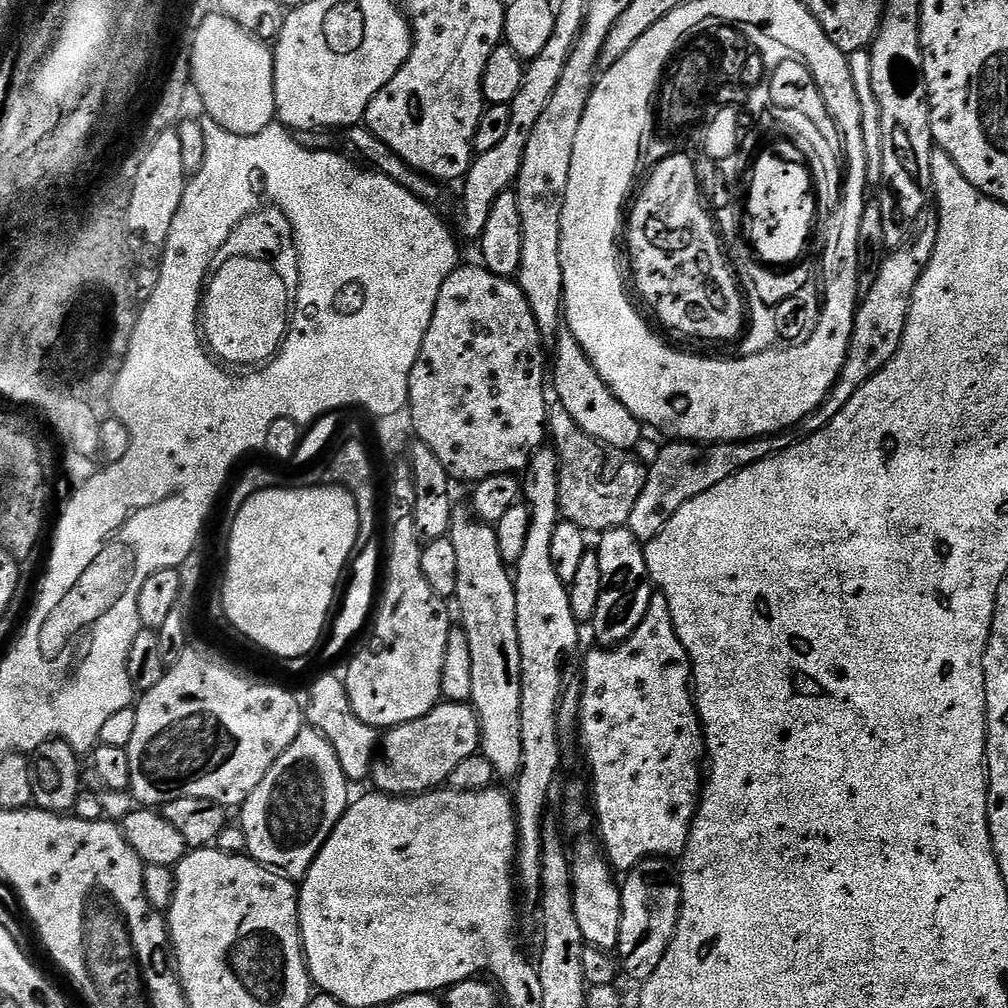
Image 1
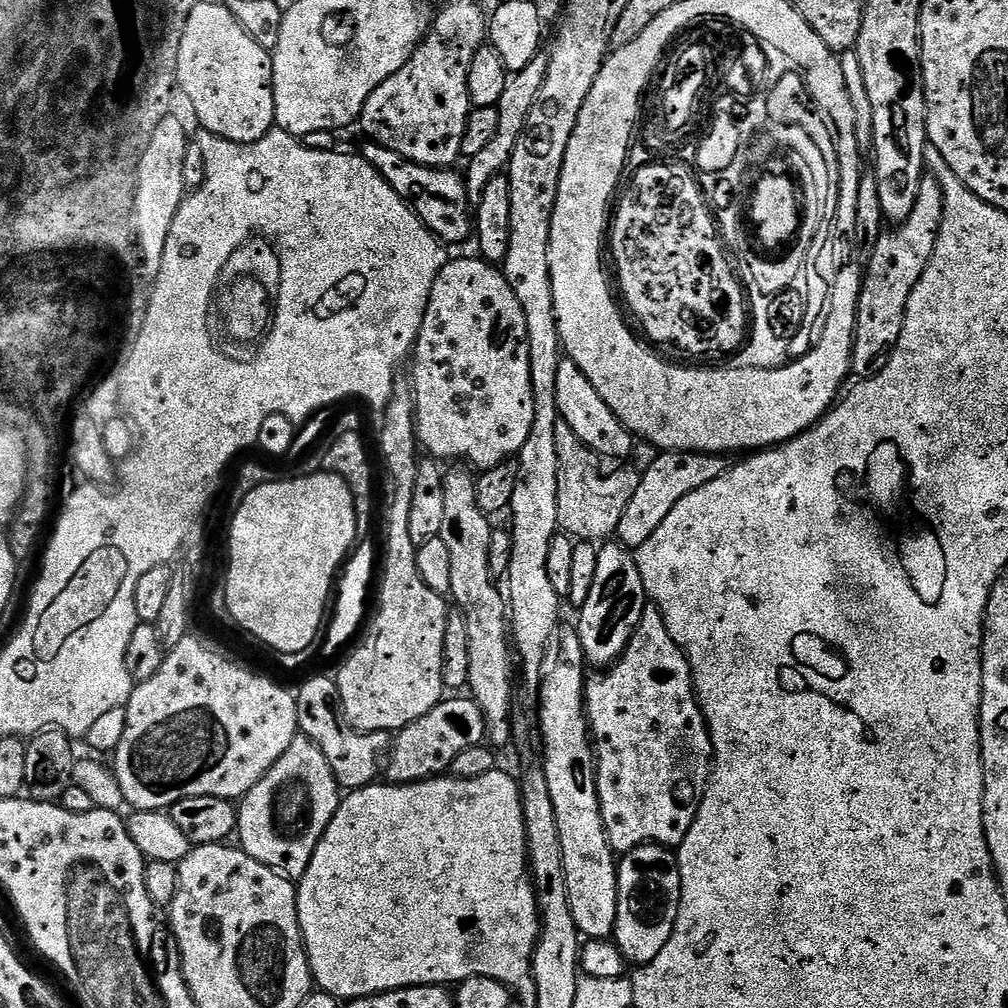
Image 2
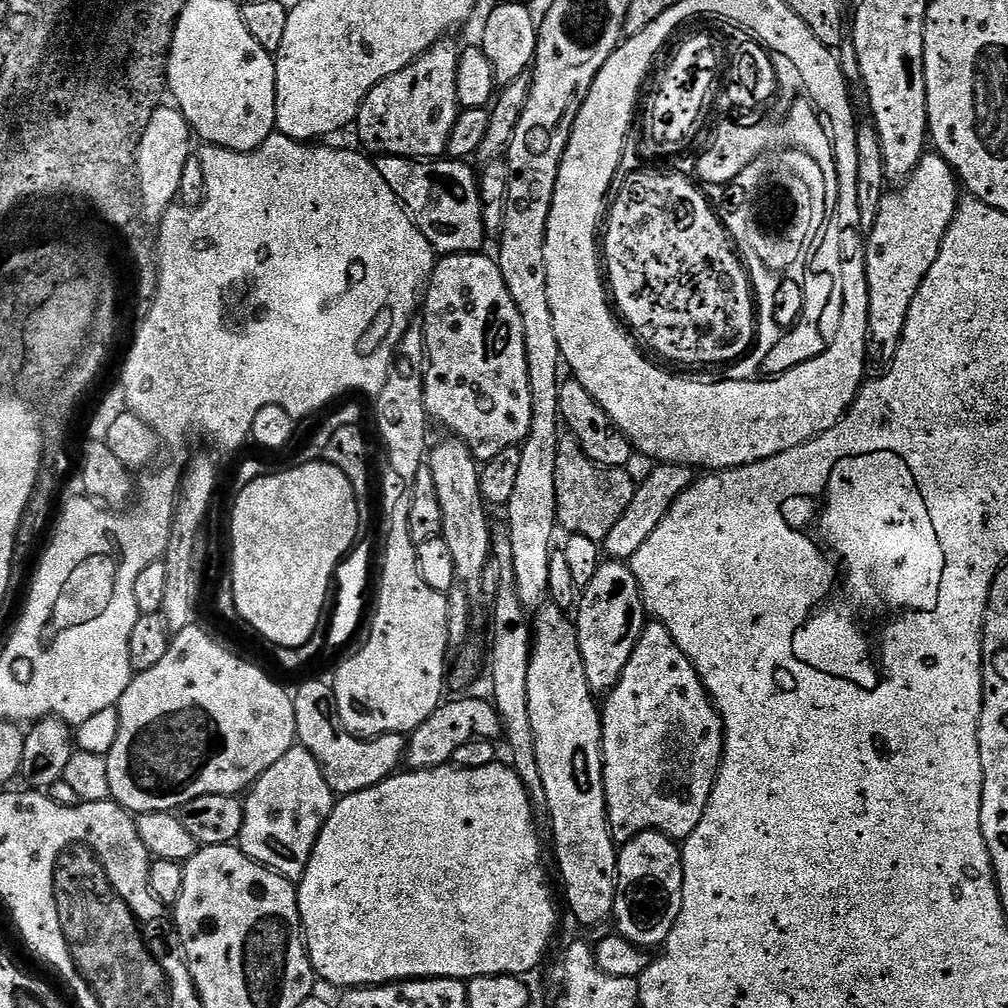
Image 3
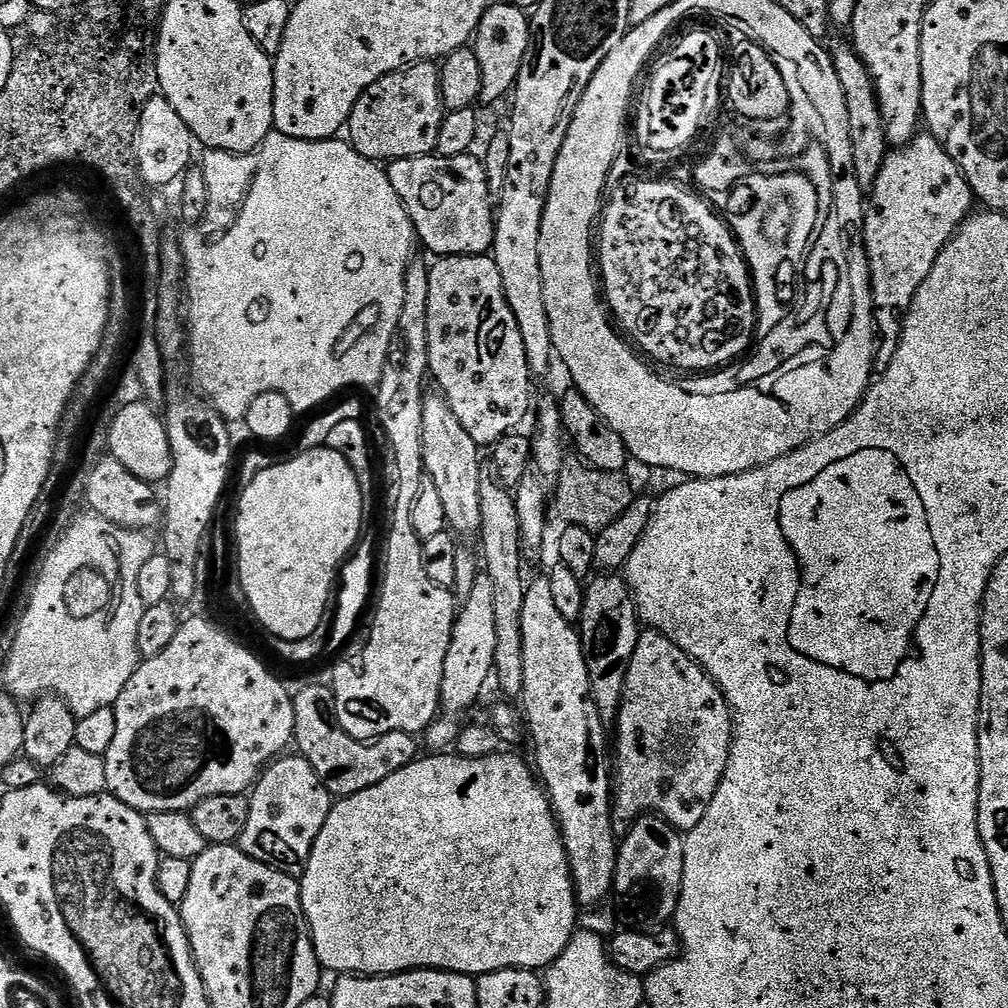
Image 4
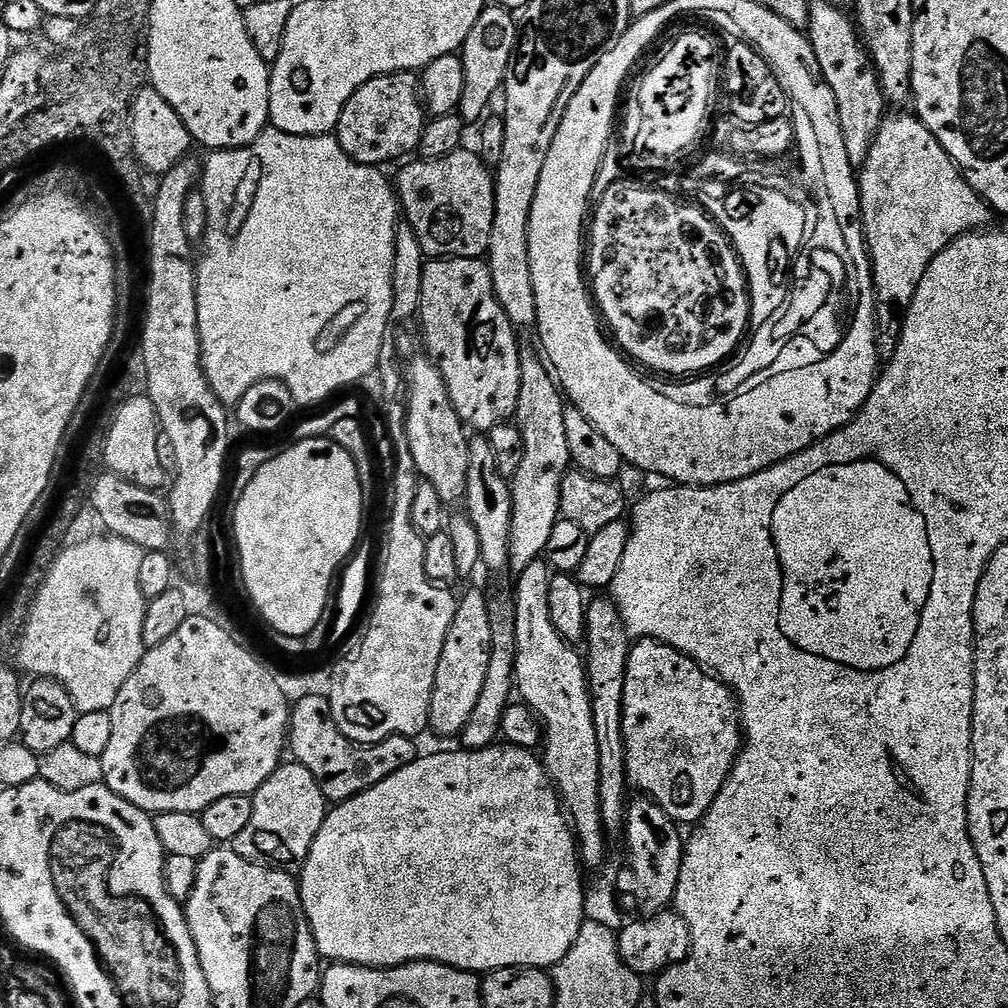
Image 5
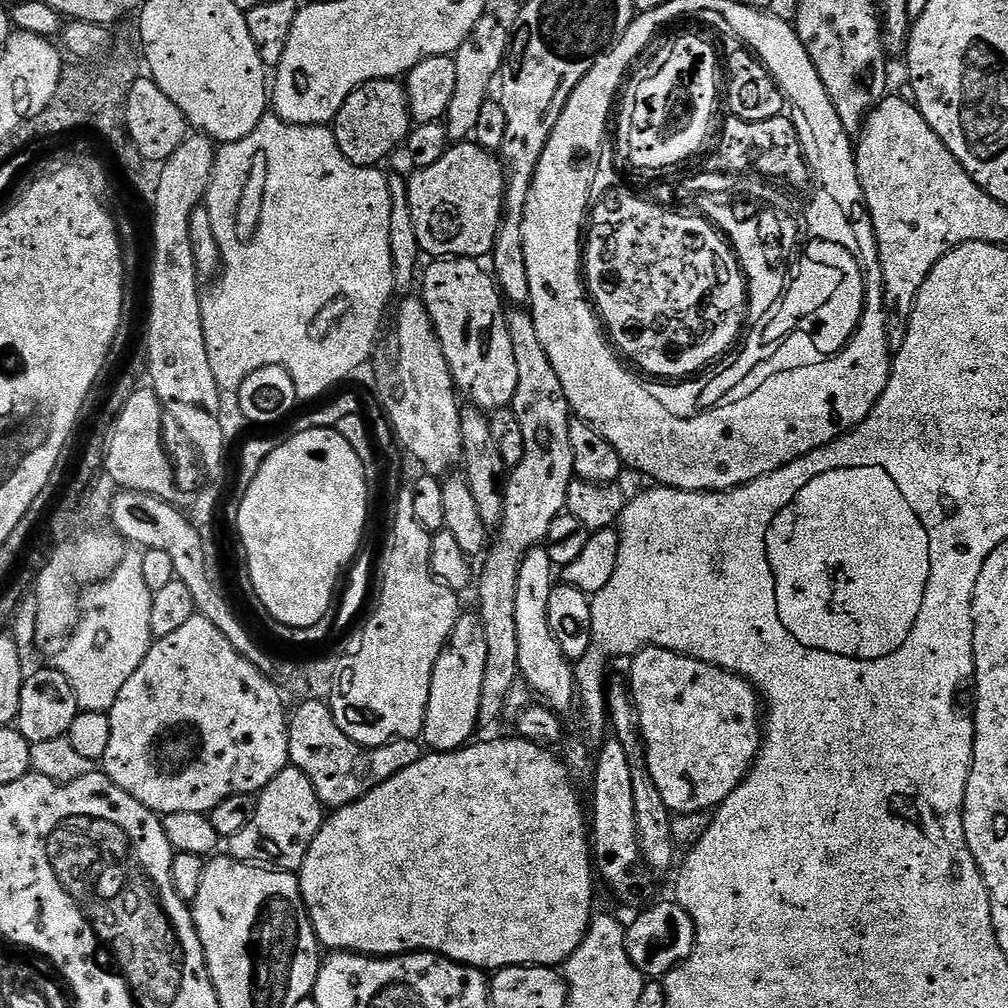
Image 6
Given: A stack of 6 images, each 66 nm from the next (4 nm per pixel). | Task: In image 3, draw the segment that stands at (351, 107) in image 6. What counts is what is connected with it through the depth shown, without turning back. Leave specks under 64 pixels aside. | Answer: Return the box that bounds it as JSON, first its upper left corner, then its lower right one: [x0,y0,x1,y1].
[354,38,462,158]

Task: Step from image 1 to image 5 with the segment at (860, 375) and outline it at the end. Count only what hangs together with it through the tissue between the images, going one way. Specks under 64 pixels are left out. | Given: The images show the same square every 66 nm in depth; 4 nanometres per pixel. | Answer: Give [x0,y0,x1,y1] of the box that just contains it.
[858,114,994,361]

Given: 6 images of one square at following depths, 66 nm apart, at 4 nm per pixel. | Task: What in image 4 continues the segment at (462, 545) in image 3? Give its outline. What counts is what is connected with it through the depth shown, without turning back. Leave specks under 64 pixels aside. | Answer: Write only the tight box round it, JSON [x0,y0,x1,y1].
[422,394,482,533]

